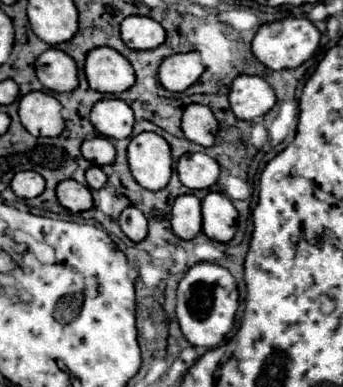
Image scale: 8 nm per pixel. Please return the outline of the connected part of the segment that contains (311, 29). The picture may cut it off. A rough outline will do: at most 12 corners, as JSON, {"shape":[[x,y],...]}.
{"shape":[[309,19],[261,25],[253,55],[273,71],[305,63],[321,33]]}

